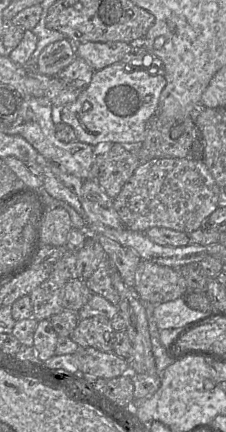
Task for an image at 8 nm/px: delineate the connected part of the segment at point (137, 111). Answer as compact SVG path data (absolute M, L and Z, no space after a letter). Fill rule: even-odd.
M118 62L95 71L90 84L77 99L57 110L57 121L70 125L79 142L94 148L106 148L112 144L140 146L146 138L146 130L156 114L166 79L157 69L153 69L153 74L147 69L126 72L125 65Z

